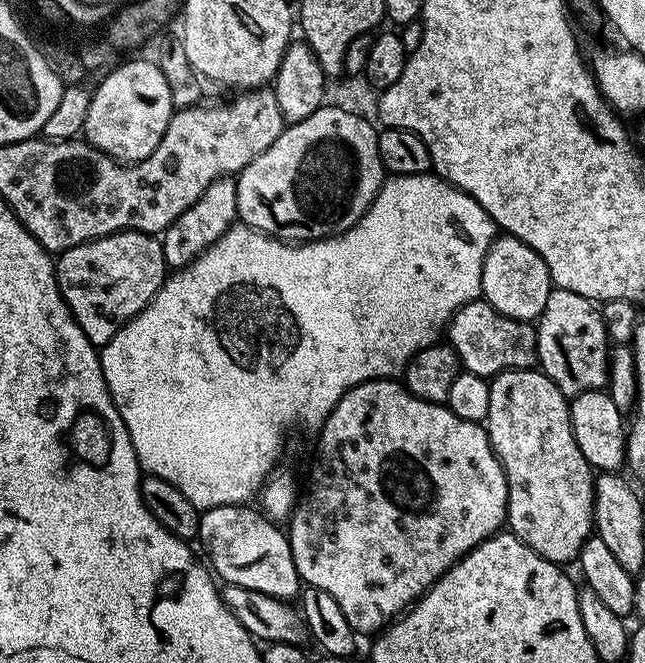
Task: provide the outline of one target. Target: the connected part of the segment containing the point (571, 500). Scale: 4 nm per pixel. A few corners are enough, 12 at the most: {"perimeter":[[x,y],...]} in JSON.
{"perimeter":[[545,372],[491,377],[507,527],[568,566],[593,535],[594,469]]}

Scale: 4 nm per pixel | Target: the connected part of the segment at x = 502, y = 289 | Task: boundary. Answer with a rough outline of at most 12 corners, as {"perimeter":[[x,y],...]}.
{"perimeter":[[497,235],[482,266],[486,303],[535,322],[550,270],[516,236]]}

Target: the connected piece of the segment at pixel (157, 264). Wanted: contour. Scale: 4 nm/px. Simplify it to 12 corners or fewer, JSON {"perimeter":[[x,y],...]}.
{"perimeter":[[126,230],[54,260],[58,290],[102,346],[156,297],[164,245]]}

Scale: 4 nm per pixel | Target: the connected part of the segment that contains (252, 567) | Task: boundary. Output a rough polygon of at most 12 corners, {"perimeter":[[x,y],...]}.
{"perimeter":[[252,506],[201,511],[224,584],[287,602],[302,581],[285,529]]}

